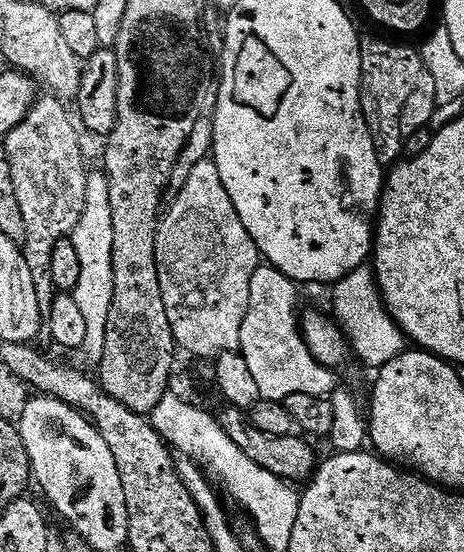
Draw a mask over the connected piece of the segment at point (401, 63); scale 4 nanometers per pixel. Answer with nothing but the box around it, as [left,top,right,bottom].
[362,40,436,166]

